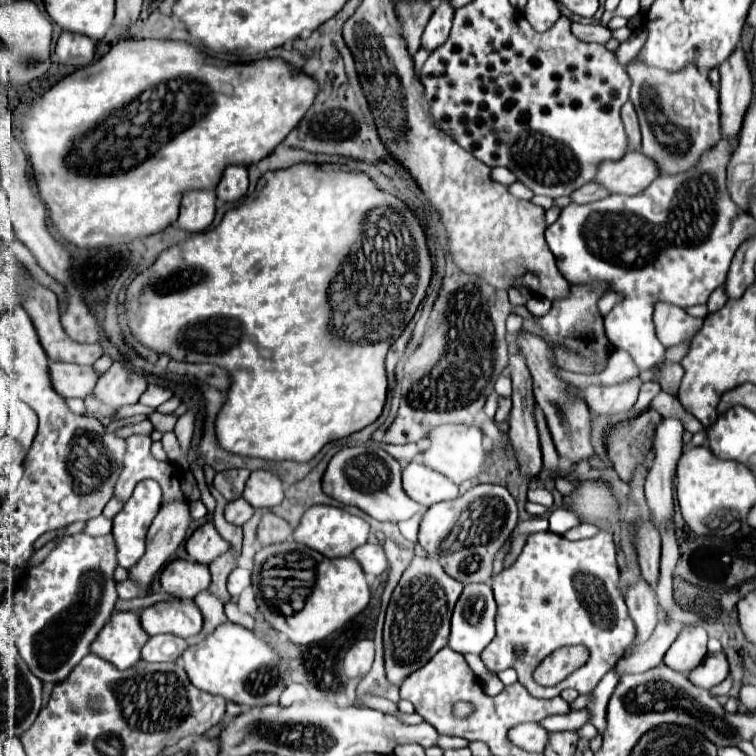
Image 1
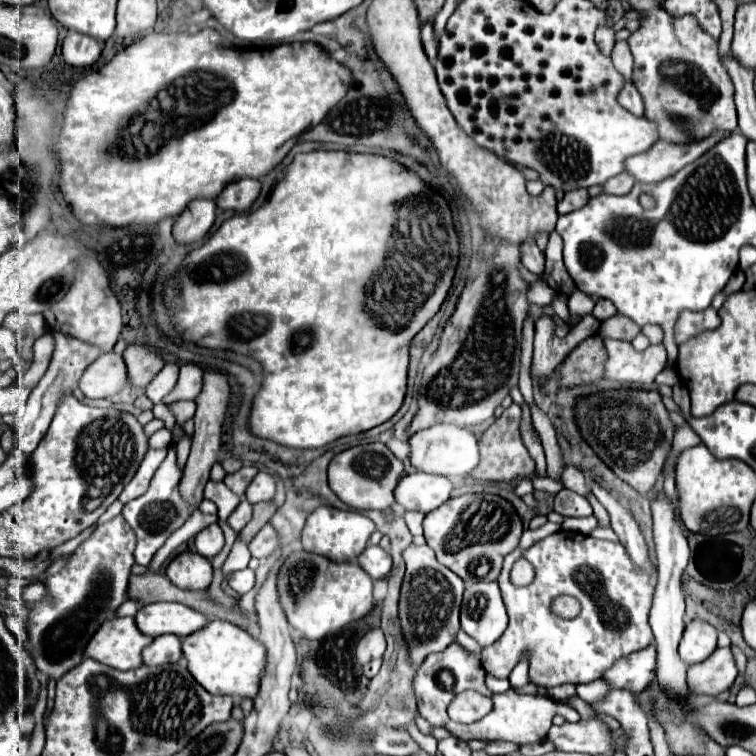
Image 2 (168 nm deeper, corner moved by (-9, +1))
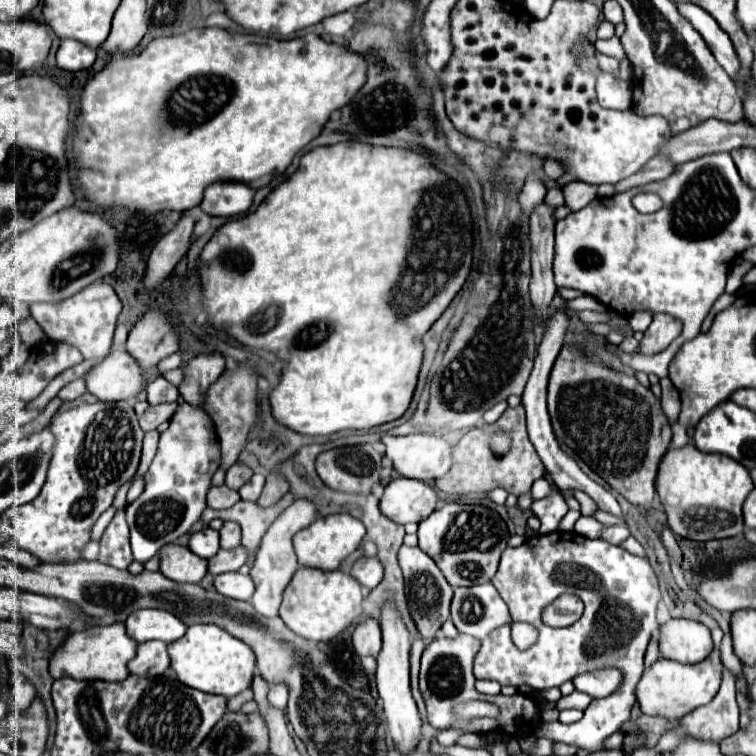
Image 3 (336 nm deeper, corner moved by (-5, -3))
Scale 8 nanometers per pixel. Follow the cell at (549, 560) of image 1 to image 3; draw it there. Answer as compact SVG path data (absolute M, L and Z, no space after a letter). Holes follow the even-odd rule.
M558 530L552 534L536 534L518 548L508 546L502 552L502 560L500 560L496 576L492 578L492 584L500 592L502 600L508 604L512 622L534 624L540 630L540 638L532 648L528 648L526 652L520 652L512 644L510 626L500 626L500 628L492 630L480 642L480 650L478 650L476 660L474 660L476 678L478 678L478 674L490 674L490 678L498 680L500 684L510 684L516 688L530 686L534 690L546 690L546 688L560 686L566 680L572 680L574 676L584 674L588 670L618 668L622 672L622 682L620 682L618 690L612 692L612 696L602 698L600 702L590 702L582 720L578 720L576 724L568 724L568 726L560 724L560 722L546 722L538 728L540 736L550 738L554 742L576 744L578 748L586 748L586 750L594 750L594 752L602 750L602 742L610 734L620 730L622 724L628 722L628 718L630 718L630 710L636 702L634 688L636 688L638 678L642 676L642 670L644 670L644 652L646 652L646 646L650 642L654 626L658 626L656 608L658 608L658 602L662 600L662 596L658 590L658 580L656 580L652 566L648 564L646 558L634 556L634 554L630 554L630 552L622 550L620 546L614 546L606 540L588 540L588 538L582 538L580 534ZM564 592L572 592L572 594L582 598L582 602L586 606L582 618L576 620L572 626L566 626L566 628L544 626L542 610L548 604L552 604Z

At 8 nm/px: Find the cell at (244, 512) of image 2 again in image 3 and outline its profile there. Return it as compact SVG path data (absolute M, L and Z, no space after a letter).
M226 522L220 530L220 548L224 550L232 550L240 546L240 530L236 522Z

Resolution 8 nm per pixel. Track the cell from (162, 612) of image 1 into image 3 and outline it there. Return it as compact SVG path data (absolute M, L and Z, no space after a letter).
M138 610L126 618L126 634L136 642L174 642L184 632L186 626L166 610Z

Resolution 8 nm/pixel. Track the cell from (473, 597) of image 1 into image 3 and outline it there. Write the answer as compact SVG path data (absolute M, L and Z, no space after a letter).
M490 582L470 588L456 588L450 612L458 632L478 640L486 638L494 628L510 624L508 606Z

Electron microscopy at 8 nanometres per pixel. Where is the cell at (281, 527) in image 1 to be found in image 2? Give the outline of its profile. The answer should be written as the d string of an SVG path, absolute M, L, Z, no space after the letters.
M268 522L268 524L256 534L256 538L250 542L248 548L250 548L252 556L256 556L256 558L264 558L264 556L270 556L278 546L280 546L278 532L276 532L274 526Z

